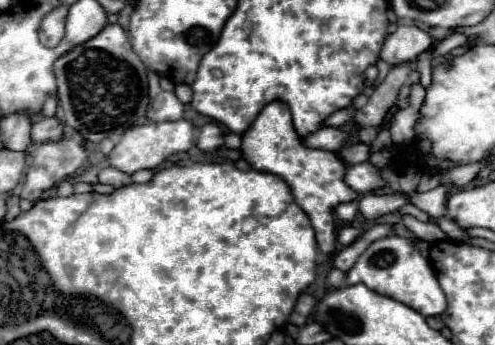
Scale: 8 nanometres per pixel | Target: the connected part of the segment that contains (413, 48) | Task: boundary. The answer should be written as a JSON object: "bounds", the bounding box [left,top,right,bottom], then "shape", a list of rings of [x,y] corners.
{"bounds":[380,24,432,68],"shape":[[[400,24],[396,32],[386,38],[380,58],[394,68],[402,62],[414,62],[416,56],[430,50],[430,46],[432,46],[432,40],[428,32],[420,30],[418,26]]]}

